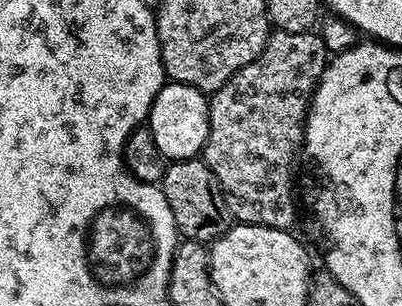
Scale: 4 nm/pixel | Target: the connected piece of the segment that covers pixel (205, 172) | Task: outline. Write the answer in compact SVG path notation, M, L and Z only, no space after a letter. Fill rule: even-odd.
M202 159L174 161L164 173L162 188L170 212L174 215L177 234L189 241L211 243L221 237L230 227L230 214L226 208L226 198L214 171Z

